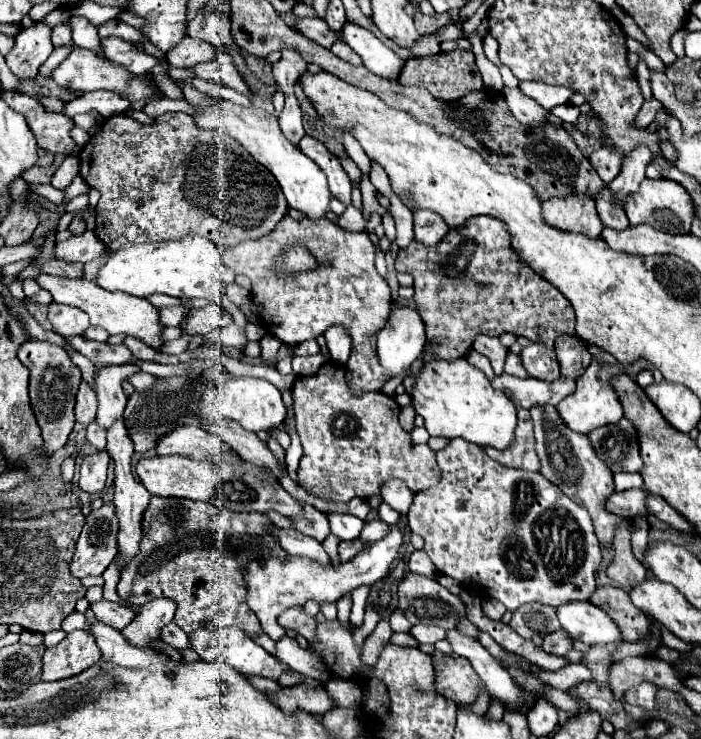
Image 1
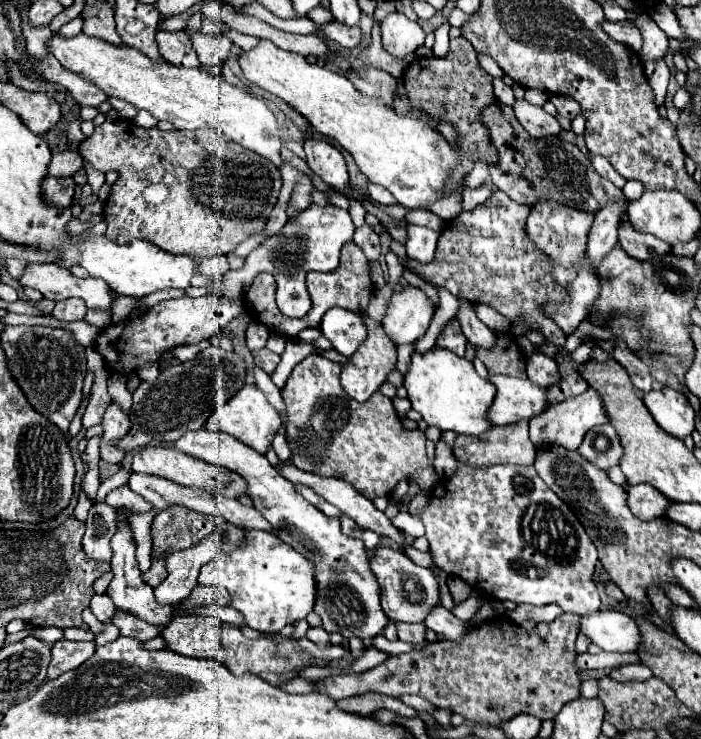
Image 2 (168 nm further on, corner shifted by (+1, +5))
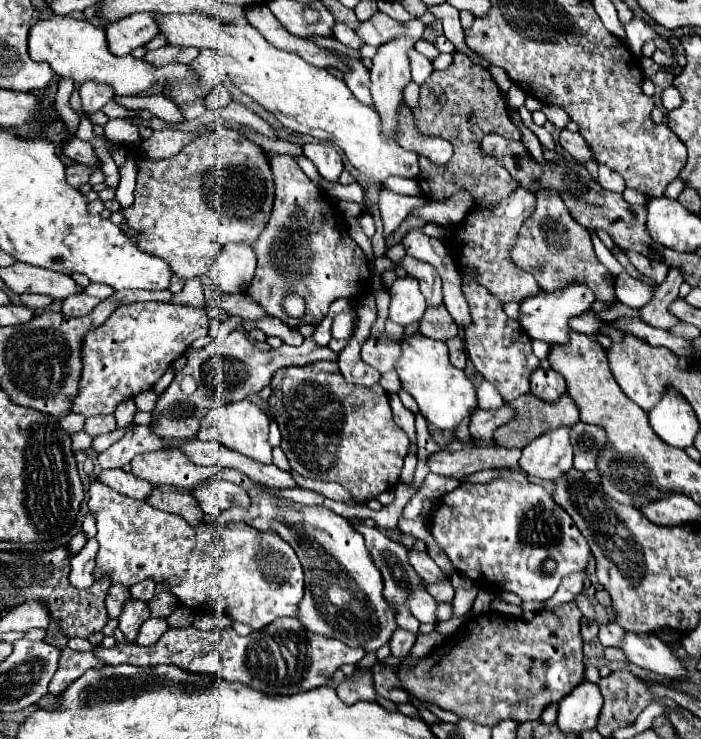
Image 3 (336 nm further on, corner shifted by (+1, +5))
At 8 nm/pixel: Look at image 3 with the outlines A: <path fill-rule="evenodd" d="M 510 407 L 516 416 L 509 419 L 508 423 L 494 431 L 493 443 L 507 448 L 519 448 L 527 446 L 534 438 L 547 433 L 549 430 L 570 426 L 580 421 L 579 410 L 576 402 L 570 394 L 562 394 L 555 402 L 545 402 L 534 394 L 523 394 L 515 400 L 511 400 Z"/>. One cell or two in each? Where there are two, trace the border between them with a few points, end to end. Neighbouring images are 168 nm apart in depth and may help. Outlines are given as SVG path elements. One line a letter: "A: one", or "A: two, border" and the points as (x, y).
A: one

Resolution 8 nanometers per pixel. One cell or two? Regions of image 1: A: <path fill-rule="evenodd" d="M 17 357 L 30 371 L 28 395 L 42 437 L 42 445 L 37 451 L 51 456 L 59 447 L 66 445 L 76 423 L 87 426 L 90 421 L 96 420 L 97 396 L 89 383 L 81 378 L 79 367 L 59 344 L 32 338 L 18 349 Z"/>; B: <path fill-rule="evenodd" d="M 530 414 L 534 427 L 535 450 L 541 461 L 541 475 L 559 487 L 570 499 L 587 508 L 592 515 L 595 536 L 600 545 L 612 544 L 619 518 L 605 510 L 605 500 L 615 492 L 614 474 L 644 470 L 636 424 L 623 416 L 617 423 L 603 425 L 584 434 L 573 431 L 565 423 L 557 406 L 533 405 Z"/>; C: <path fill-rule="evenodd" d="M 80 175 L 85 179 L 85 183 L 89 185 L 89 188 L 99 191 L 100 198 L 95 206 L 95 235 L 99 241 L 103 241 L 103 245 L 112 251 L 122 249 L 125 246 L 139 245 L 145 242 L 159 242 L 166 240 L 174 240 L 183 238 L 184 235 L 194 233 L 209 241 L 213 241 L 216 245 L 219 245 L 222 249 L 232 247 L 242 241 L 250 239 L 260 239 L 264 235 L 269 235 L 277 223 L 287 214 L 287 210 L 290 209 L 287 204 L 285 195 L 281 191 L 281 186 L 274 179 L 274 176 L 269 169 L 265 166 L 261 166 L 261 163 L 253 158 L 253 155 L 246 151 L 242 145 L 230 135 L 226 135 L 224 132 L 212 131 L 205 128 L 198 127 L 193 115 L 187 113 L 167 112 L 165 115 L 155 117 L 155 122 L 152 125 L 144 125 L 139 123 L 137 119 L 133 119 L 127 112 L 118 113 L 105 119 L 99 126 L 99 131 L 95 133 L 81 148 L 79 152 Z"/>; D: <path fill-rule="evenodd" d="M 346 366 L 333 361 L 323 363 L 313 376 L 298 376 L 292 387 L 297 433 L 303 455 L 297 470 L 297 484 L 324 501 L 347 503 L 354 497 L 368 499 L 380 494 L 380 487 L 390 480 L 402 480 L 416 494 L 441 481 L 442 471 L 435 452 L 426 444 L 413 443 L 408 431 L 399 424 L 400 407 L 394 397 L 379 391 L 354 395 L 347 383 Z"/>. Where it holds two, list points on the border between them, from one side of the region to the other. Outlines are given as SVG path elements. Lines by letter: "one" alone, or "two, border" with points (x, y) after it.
A: two, border (82, 379), (78, 384), (74, 398), (73, 416), (76, 422)
B: two, border (588, 434), (587, 436), (596, 454), (613, 474)
C: one
D: one

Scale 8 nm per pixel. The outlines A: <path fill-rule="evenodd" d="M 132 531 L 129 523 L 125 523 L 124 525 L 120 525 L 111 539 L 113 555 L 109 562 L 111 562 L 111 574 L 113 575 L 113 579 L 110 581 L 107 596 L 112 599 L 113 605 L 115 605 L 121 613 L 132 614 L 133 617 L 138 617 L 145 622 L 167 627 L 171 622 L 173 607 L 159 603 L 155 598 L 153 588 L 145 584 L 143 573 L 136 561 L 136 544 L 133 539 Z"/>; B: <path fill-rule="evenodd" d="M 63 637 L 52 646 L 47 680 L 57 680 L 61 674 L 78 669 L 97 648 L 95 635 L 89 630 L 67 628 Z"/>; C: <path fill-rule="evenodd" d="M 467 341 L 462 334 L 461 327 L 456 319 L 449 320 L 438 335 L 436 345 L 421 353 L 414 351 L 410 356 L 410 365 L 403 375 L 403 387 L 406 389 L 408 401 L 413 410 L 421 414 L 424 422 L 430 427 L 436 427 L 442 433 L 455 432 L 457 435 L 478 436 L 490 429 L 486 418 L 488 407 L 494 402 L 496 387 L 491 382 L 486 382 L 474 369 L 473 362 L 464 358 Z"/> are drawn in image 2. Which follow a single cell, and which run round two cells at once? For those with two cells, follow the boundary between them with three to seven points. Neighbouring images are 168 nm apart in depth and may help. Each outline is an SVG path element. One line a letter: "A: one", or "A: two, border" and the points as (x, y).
A: one
B: two, border (64, 639), (79, 641), (94, 642)
C: two, border (435, 345), (450, 349), (463, 357)

